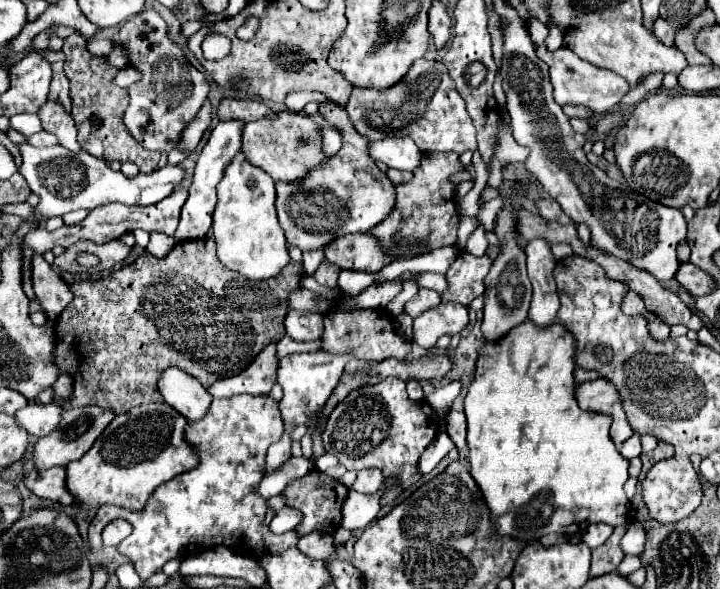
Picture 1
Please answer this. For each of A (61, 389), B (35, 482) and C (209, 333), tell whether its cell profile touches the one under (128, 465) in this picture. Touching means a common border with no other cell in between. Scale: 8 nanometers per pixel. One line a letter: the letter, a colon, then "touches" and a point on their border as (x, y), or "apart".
A: apart
B: touches (68, 487)
C: touches (138, 405)

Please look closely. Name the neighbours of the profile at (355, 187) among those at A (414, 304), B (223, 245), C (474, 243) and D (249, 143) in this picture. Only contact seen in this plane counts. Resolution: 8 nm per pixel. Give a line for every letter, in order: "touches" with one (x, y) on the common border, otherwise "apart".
A: apart
B: touches (277, 215)
C: apart
D: touches (305, 176)

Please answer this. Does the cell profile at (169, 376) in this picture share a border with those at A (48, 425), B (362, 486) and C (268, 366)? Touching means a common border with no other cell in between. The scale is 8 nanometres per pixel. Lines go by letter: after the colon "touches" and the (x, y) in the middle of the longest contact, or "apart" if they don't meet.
A: apart
B: apart
C: touches (209, 393)

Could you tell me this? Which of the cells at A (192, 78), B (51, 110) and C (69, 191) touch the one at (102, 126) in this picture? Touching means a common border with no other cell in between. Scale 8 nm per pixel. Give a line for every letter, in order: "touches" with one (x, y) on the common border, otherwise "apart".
A: touches (128, 129)
B: touches (77, 132)
C: touches (95, 156)

